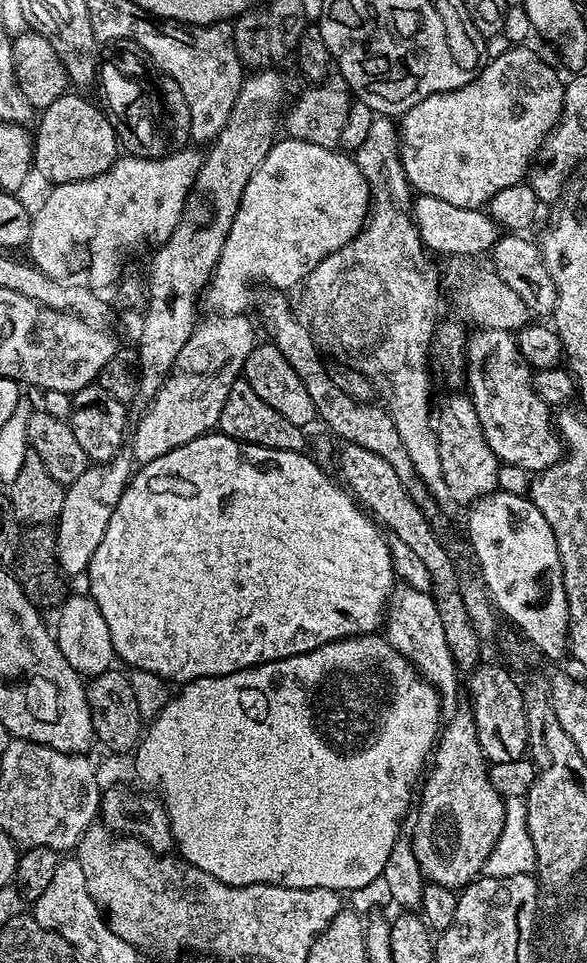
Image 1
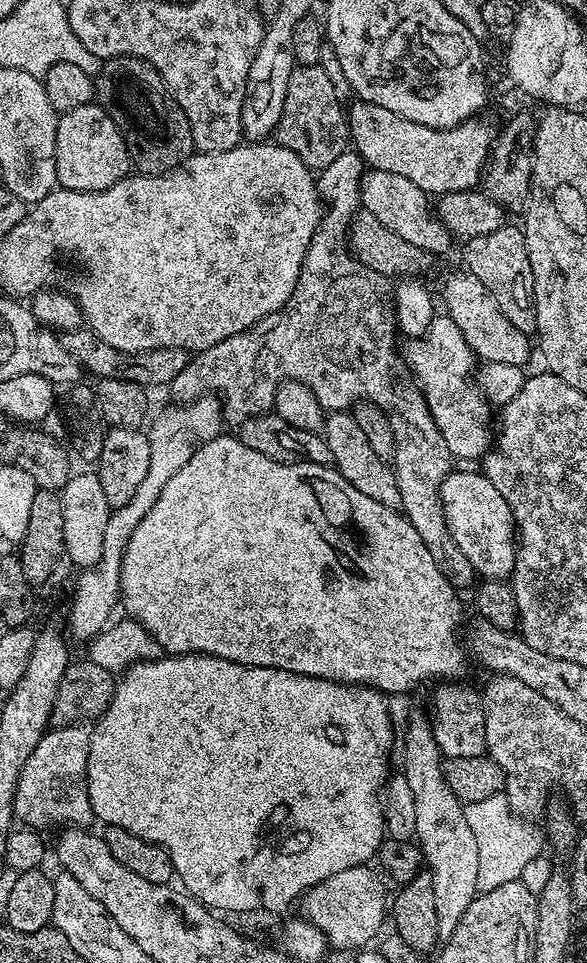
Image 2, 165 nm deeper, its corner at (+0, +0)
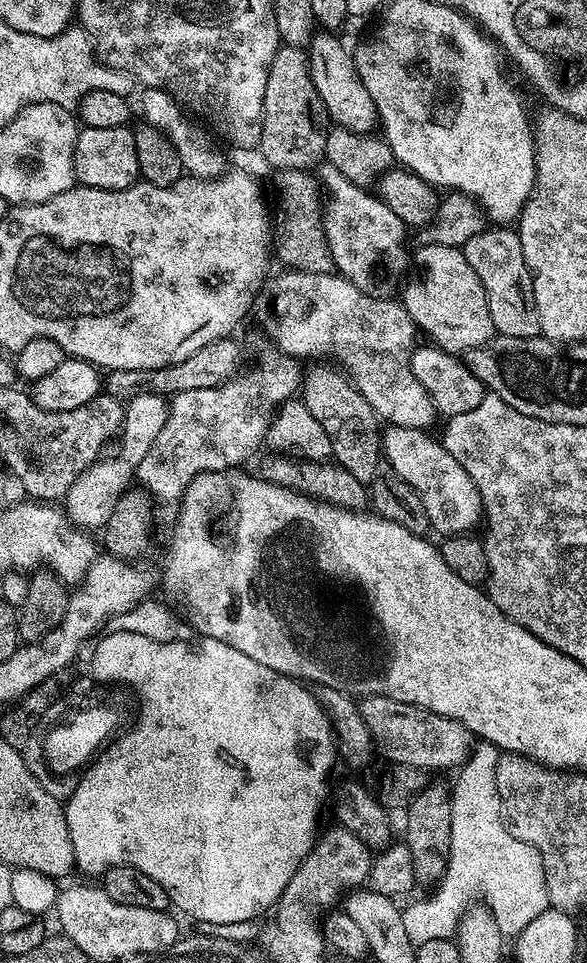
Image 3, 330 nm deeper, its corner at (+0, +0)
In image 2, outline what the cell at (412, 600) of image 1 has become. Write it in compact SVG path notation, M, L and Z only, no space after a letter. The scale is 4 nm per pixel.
M427 715L414 717L404 732L402 774L406 778L406 782L410 782L410 790L414 793L414 811L418 818L414 840L424 854L423 863L426 865L427 871L432 874L434 906L438 913L438 930L441 937L447 938L450 934L454 934L458 922L462 922L462 916L466 914L470 902L478 894L481 885L478 882L478 841L475 840L474 833L470 830L470 822L466 822L465 805L447 785L443 766L444 760L440 754L440 747L432 733L431 719Z

